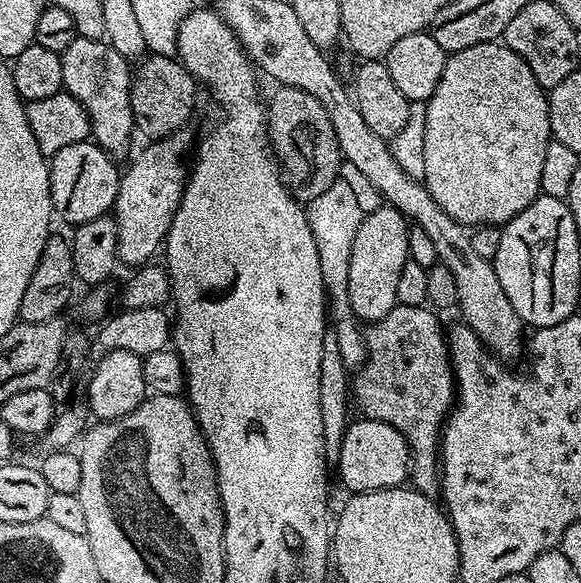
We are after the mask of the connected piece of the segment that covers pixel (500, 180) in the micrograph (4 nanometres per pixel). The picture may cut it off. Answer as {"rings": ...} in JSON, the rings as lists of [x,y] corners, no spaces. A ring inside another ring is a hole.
{"rings":[[[487,41],[478,43],[474,47],[466,47],[462,51],[451,54],[445,60],[442,79],[434,91],[434,95],[426,103],[426,171],[423,184],[430,191],[434,203],[446,211],[456,221],[465,227],[479,227],[490,225],[503,227],[507,225],[518,211],[526,211],[533,199],[541,196],[540,180],[542,179],[542,163],[546,160],[546,147],[552,140],[550,131],[550,115],[548,114],[548,93],[534,79],[530,67],[522,63],[522,59],[514,51],[510,51],[507,45],[500,41]]]}

